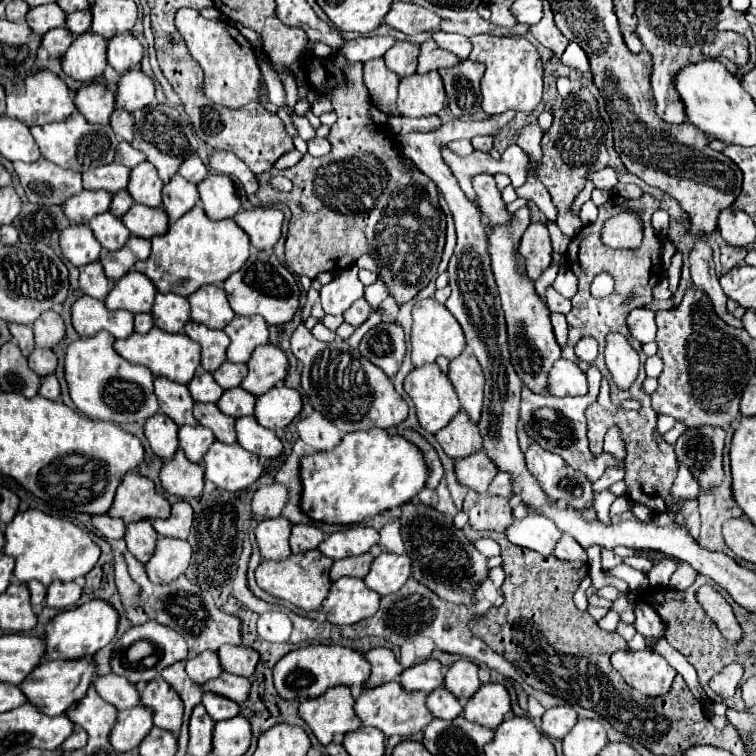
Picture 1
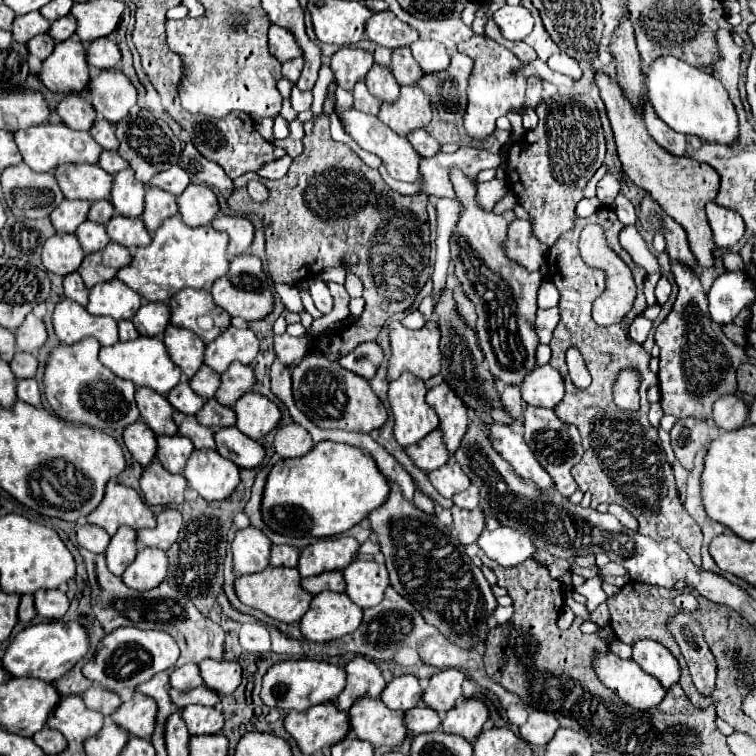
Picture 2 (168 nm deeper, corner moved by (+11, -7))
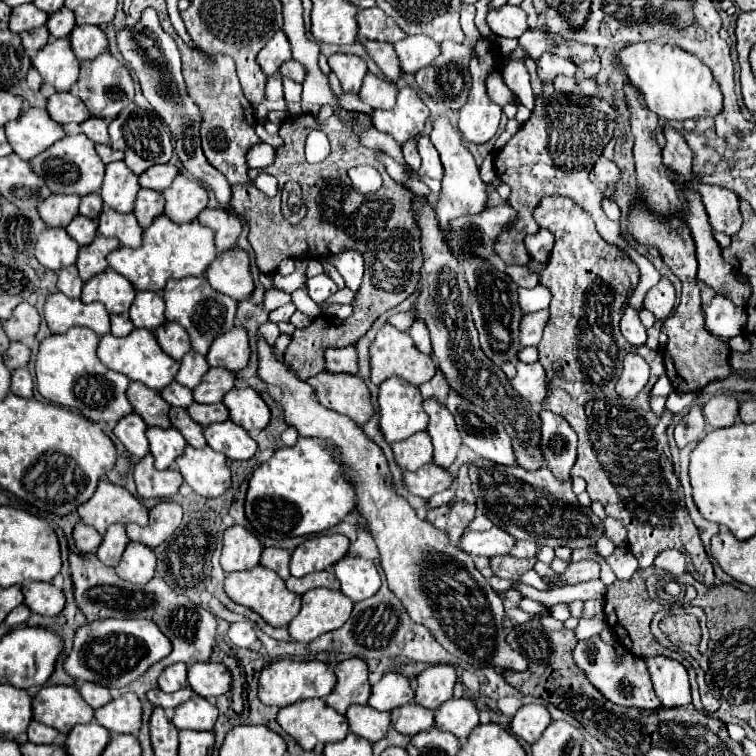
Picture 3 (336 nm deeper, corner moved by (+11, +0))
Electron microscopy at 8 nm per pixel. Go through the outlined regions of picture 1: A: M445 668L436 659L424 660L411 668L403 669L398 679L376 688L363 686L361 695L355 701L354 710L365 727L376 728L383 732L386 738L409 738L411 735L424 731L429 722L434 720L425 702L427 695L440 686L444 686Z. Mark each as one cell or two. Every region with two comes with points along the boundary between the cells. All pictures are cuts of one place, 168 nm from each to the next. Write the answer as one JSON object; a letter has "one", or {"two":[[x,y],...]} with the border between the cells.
{"A":{"two":[[397,680],[405,690],[422,691],[426,695]]}}

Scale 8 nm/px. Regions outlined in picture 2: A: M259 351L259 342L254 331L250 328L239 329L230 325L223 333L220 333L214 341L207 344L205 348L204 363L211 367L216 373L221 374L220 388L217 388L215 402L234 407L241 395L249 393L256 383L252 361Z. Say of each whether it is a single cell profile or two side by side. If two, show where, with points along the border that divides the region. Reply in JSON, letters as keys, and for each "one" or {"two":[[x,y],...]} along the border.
{"A":{"two":[[250,364],[233,361],[224,372],[220,373]]}}

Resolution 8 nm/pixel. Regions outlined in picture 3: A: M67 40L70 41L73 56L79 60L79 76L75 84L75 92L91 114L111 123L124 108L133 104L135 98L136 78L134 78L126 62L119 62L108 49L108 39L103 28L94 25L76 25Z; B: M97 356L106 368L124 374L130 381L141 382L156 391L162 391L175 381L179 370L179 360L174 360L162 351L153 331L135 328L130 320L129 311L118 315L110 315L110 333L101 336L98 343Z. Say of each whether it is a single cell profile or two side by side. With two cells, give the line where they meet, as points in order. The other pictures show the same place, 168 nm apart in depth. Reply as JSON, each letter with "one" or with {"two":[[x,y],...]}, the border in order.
{"A":{"two":[[107,51],[99,53],[92,59],[79,61]]},"B":{"two":[[135,328],[130,333],[122,336],[109,334]]}}

